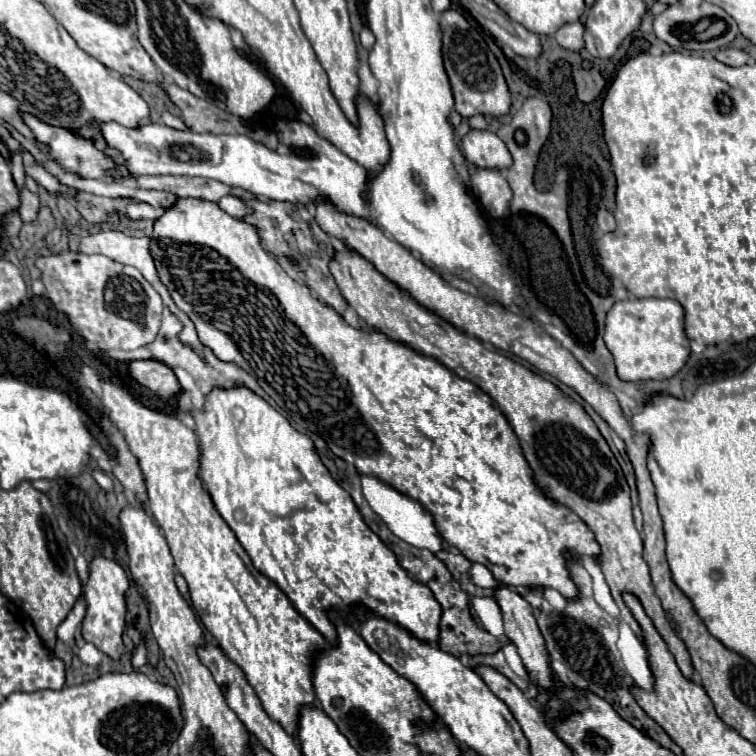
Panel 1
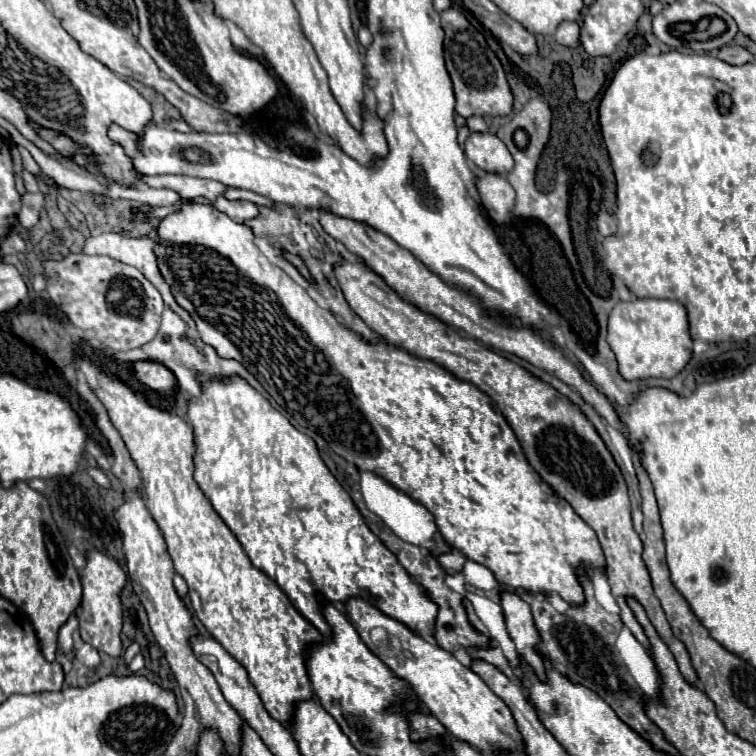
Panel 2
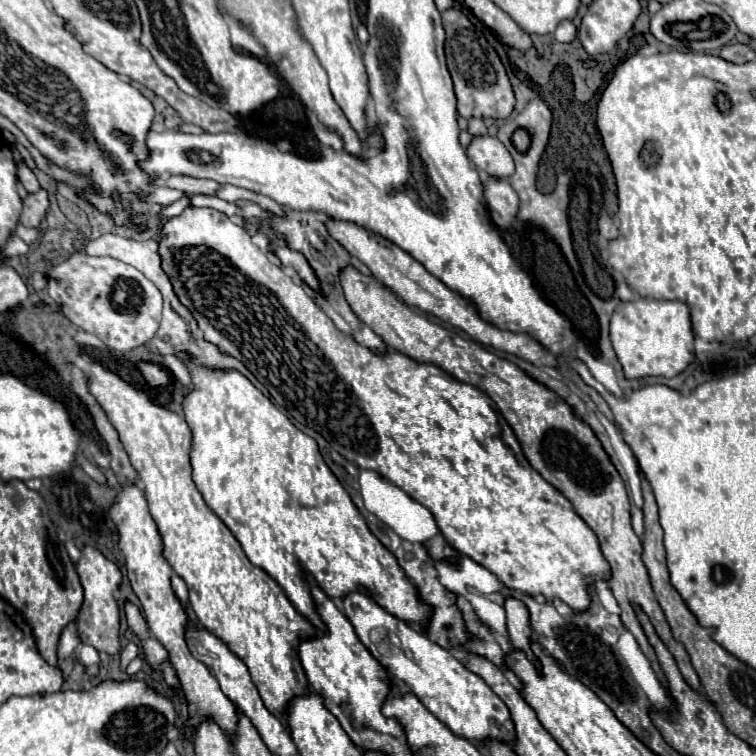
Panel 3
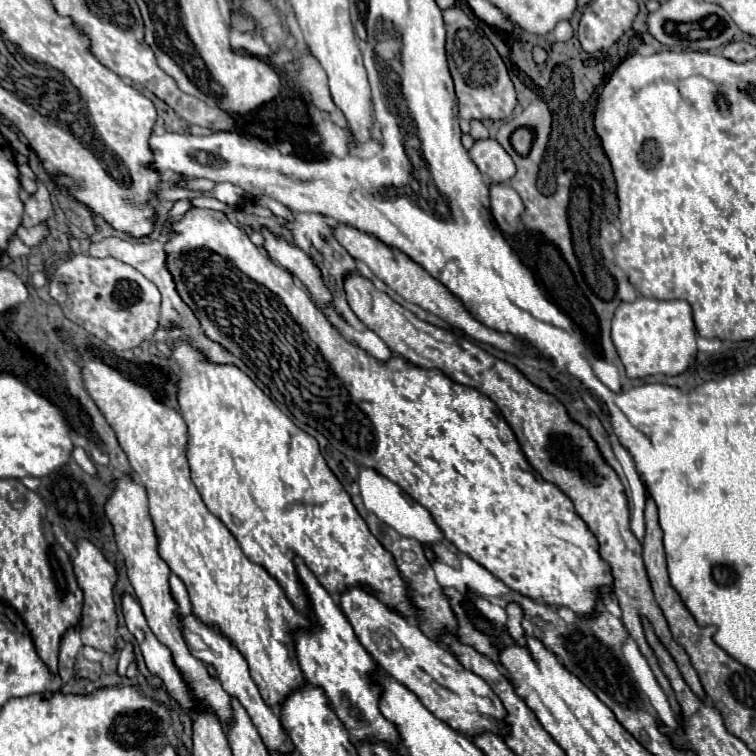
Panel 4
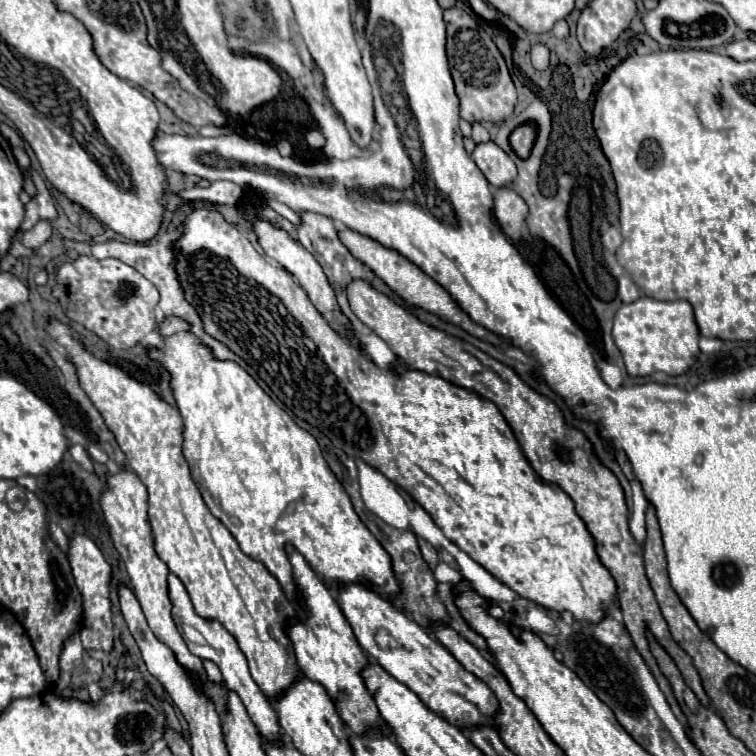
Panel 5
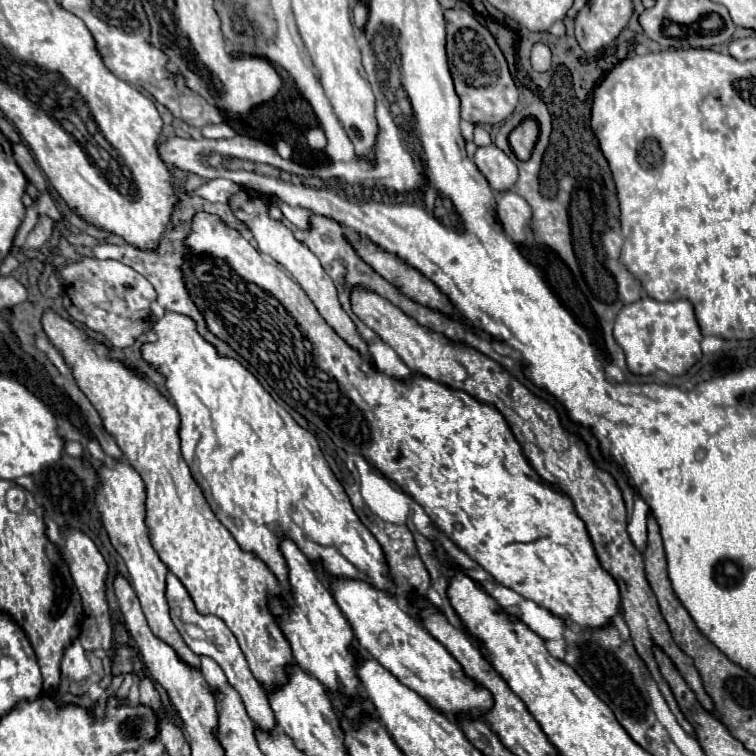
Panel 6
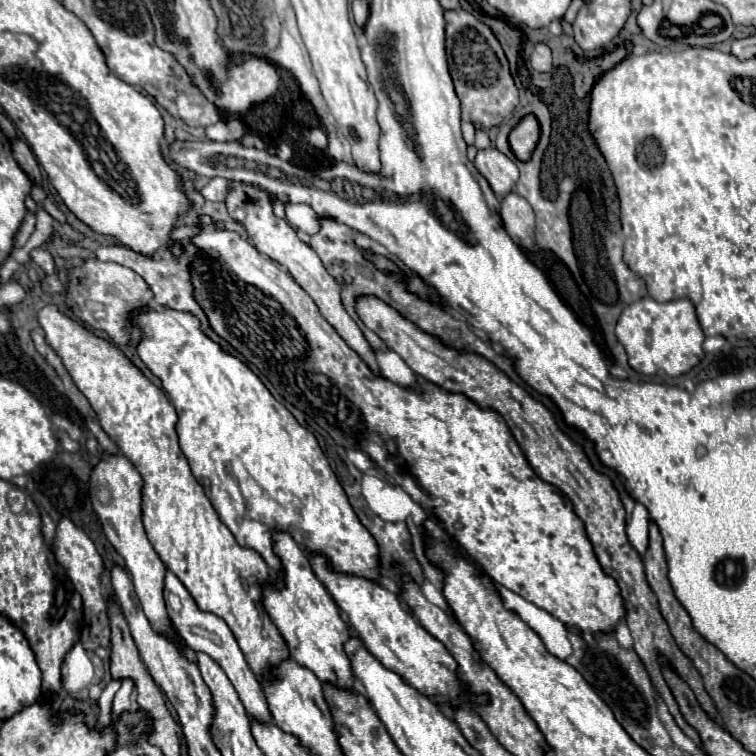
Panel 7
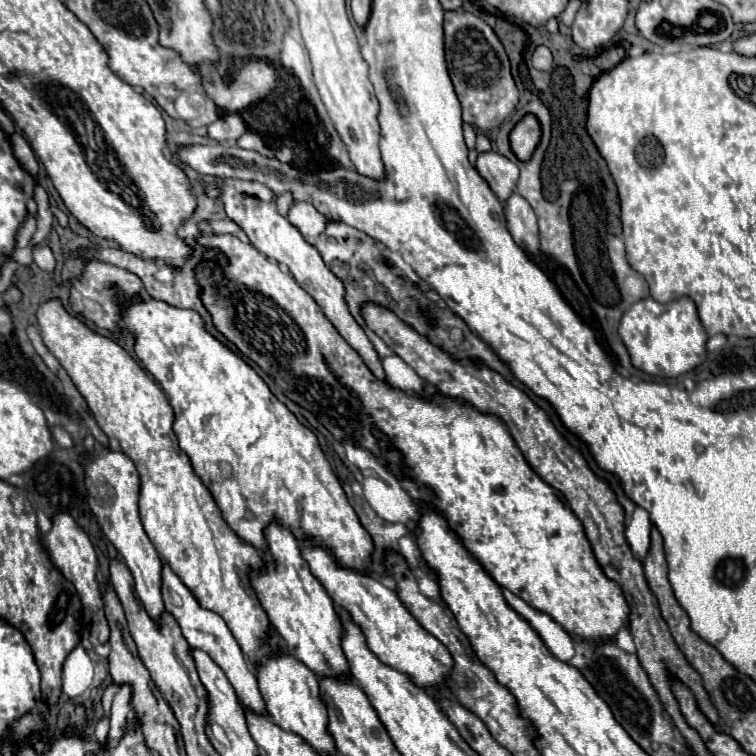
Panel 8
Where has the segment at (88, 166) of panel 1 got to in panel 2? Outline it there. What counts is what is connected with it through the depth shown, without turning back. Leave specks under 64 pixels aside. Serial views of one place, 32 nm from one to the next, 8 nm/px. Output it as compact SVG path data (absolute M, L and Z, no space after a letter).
M34 126L34 128L38 130L38 134L40 134L44 140L48 140L48 142L50 142L60 154L64 154L64 156L68 156L70 152L88 152L88 148L80 148L80 146L76 146L70 138L58 134L58 132L44 130L44 128L38 128L38 126Z

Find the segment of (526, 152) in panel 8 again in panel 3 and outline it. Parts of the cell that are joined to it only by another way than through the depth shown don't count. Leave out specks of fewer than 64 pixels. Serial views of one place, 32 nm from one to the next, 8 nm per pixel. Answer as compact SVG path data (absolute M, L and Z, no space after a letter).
M517 129L512 137L512 143L518 152L526 152L530 146L530 132L526 132L525 129Z

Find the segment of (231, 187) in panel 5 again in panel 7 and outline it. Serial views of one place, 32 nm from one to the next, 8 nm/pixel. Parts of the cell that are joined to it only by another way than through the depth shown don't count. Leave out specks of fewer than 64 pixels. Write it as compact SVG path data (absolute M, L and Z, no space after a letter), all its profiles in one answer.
M212 178L212 180L202 188L202 194L204 194L208 200L214 200L214 202L224 200L226 192L228 192L228 182L226 182L224 178Z

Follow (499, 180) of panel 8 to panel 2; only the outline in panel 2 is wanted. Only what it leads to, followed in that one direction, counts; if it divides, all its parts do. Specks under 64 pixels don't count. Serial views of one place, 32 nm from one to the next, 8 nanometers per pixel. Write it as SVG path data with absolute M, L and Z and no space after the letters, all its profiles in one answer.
M488 132L470 134L470 138L464 144L464 152L466 152L466 158L482 172L508 174L514 168L512 154L504 146L504 142Z

